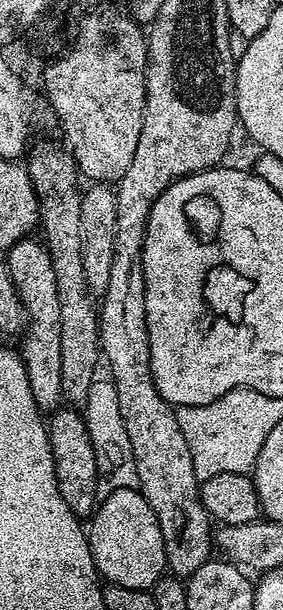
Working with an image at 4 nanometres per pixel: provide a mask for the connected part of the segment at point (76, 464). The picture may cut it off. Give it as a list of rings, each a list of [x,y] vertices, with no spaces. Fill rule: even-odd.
[[[64,405],[51,412],[46,426],[50,449],[54,457],[54,473],[58,481],[58,493],[62,493],[62,501],[66,501],[66,505],[70,505],[70,509],[75,515],[91,516],[98,506],[96,497],[98,461],[94,457],[94,445],[90,441],[90,433],[84,424],[83,414],[71,406]]]

